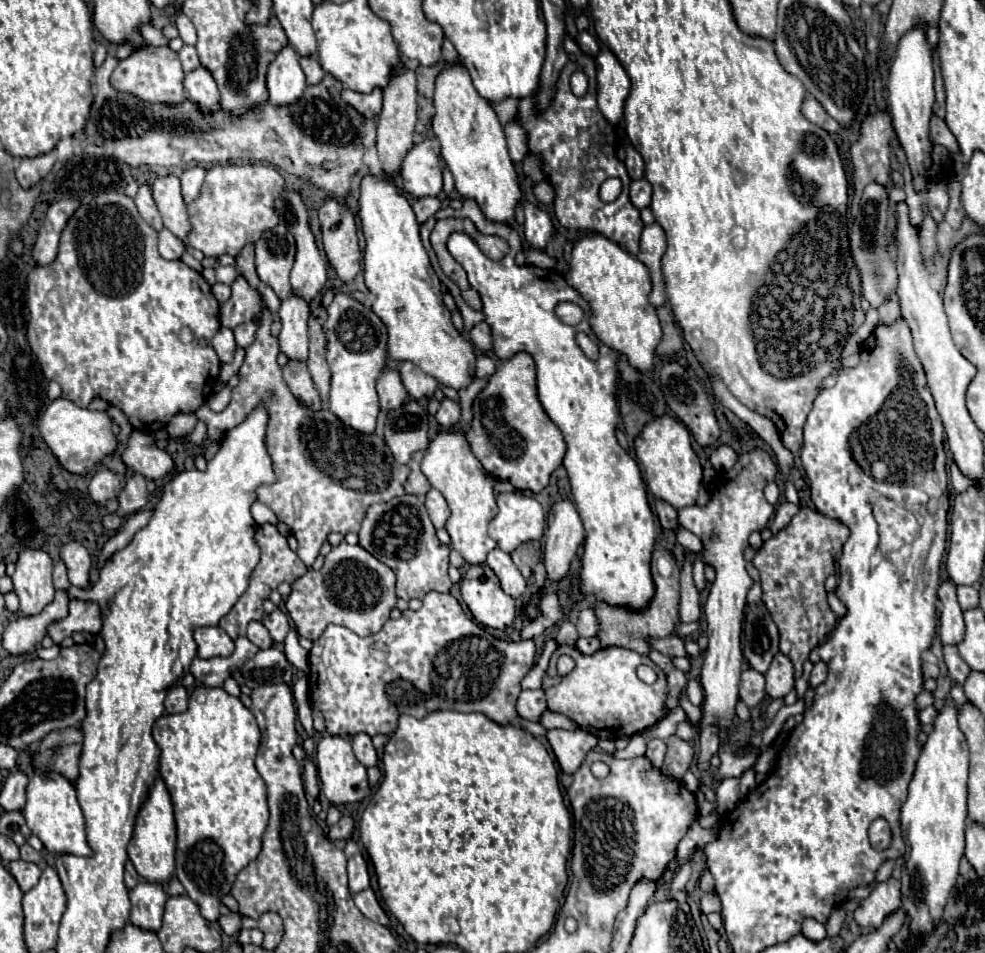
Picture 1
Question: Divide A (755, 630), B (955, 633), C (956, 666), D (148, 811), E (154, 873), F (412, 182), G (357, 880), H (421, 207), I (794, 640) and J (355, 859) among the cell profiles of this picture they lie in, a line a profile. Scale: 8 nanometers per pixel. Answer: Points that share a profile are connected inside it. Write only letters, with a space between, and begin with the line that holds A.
A
B
C
D E
F
G J
H
I

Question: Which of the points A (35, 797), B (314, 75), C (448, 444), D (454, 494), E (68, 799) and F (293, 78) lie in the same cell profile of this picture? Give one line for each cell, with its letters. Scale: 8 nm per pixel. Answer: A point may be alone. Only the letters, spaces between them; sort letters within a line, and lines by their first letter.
A E
B
C D
F

